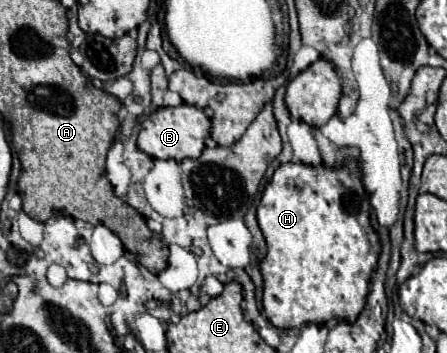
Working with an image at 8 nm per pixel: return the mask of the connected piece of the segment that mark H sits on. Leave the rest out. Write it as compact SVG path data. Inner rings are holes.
M285 163L273 173L257 207L257 221L267 241L267 255L261 261L261 275L265 283L263 311L273 327L281 331L291 331L301 329L305 323L355 323L355 319L365 309L371 273L377 265L381 249L377 233L373 235L369 209L369 197L363 189L363 181L359 175L351 175L349 167L333 171L323 165L311 167L299 163Z

